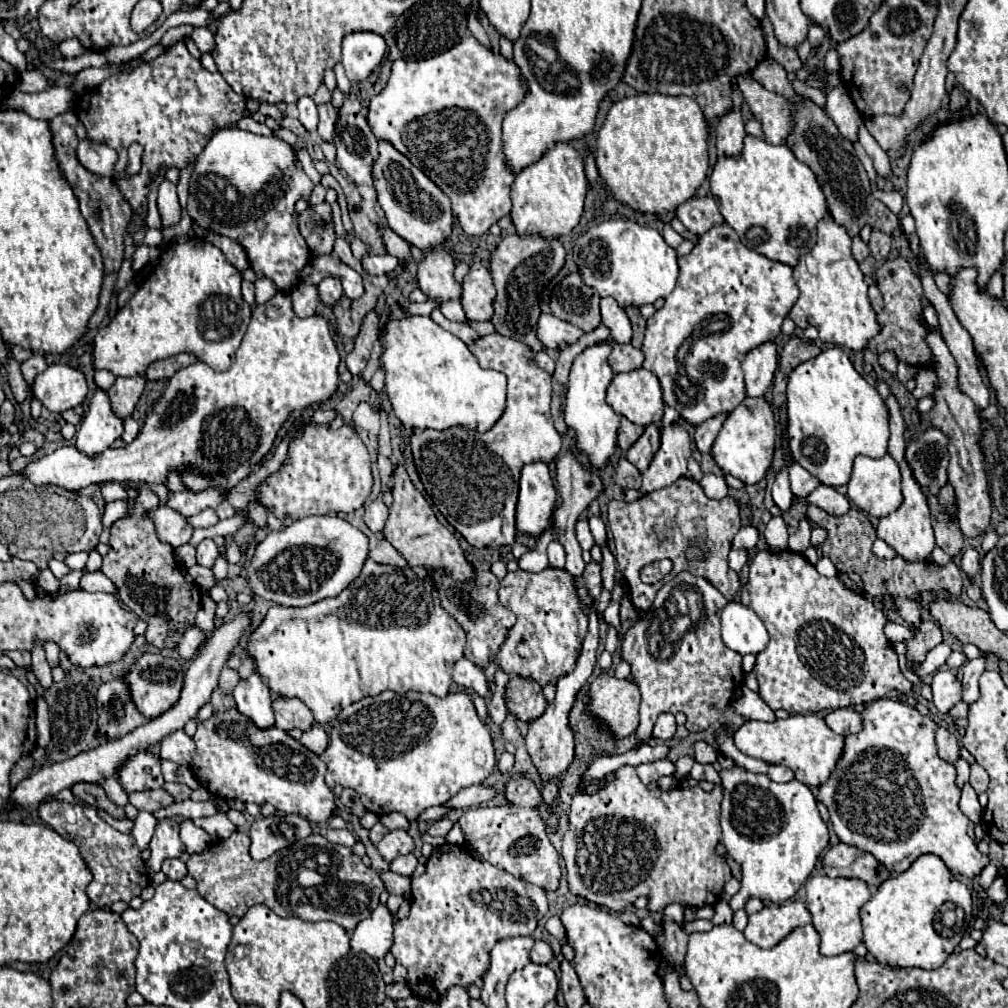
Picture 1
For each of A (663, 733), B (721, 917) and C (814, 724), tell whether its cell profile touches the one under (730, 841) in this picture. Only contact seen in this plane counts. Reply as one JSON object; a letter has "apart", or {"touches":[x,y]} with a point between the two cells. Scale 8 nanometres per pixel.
{"A":"apart","B":{"touches":[730,907]},"C":{"touches":[801,782]}}

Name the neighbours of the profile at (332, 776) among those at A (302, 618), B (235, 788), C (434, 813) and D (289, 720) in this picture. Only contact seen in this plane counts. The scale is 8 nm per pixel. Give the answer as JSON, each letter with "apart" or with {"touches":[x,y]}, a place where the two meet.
{"A":{"touches":[394,692]},"B":{"touches":[325,773]},"C":{"touches":[427,808]},"D":"apart"}

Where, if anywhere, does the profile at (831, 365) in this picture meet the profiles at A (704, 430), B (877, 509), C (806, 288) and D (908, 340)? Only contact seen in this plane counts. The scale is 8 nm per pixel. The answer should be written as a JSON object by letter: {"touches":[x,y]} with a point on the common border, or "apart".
{"A":"apart","B":{"touches":[862,455]},"C":{"touches":[838,346]},"D":"apart"}

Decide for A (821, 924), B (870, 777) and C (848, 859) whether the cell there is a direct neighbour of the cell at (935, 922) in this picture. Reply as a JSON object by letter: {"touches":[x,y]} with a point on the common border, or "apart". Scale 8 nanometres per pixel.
{"A":{"touches":[859,916]},"B":{"touches":[925,854]},"C":{"touches":[882,883]}}

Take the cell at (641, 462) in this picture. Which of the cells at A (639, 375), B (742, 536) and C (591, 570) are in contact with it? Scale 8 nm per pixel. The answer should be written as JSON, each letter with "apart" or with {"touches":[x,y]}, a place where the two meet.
{"A":{"touches":[651,423]},"B":"apart","C":"apart"}

